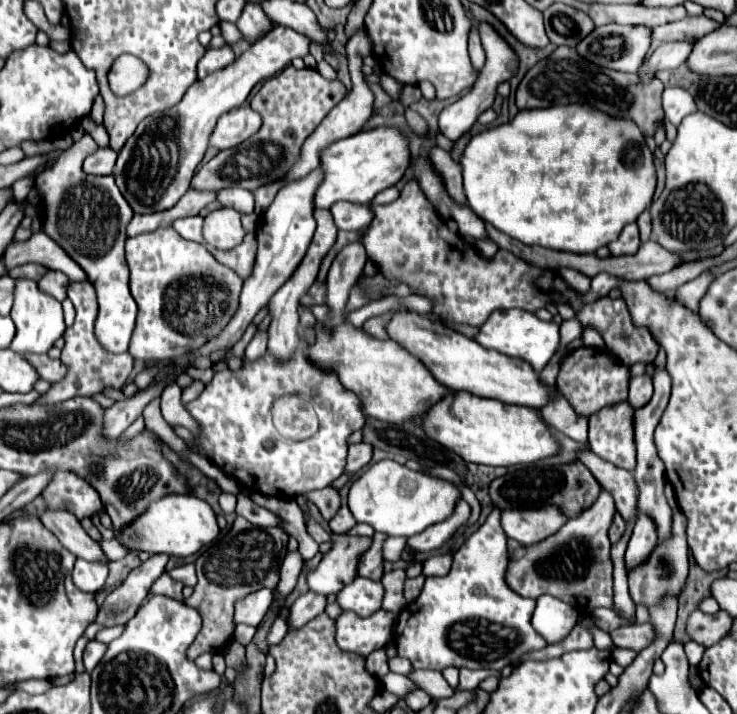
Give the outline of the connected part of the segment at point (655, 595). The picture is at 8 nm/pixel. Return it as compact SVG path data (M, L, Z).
M675 508L669 538L661 540L641 566L635 566L627 572L629 594L631 594L631 600L635 604L641 604L645 608L653 608L653 606L659 606L667 596L679 598L679 594L685 586L687 574L689 574L689 546L687 546L685 528L687 528L687 518L683 516L683 512L679 508Z

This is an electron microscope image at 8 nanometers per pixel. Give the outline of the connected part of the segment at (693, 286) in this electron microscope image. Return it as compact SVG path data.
M703 272L699 278L683 284L679 290L677 290L677 300L687 304L693 312L697 312L697 306L699 306L699 298L703 298L703 294L707 292L707 286L711 284L711 276L707 272Z

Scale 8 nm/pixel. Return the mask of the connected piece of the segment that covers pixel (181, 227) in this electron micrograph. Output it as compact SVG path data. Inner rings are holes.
M191 216L191 218L177 218L177 220L173 220L171 228L175 228L187 240L195 240L195 242L205 244L203 238L201 238L201 224L203 224L201 216Z

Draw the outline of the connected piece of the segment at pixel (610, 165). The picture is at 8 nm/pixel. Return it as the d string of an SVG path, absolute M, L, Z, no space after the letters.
M587 104L551 106L551 108L543 108L543 110L523 110L511 122L501 124L497 128L487 128L487 130L479 132L477 136L473 136L459 162L463 166L465 196L469 200L471 210L479 218L491 222L495 228L499 228L501 232L509 234L515 240L521 240L523 244L539 244L539 246L551 248L551 250L571 250L575 254L589 254L589 252L595 252L597 248L613 242L627 224L635 222L637 216L649 208L651 198L655 194L655 186L657 186L657 172L655 172L655 164L653 164L653 154L651 154L639 126L635 126L635 122L631 122L627 118L613 118L609 114L603 114L597 108L591 108Z

